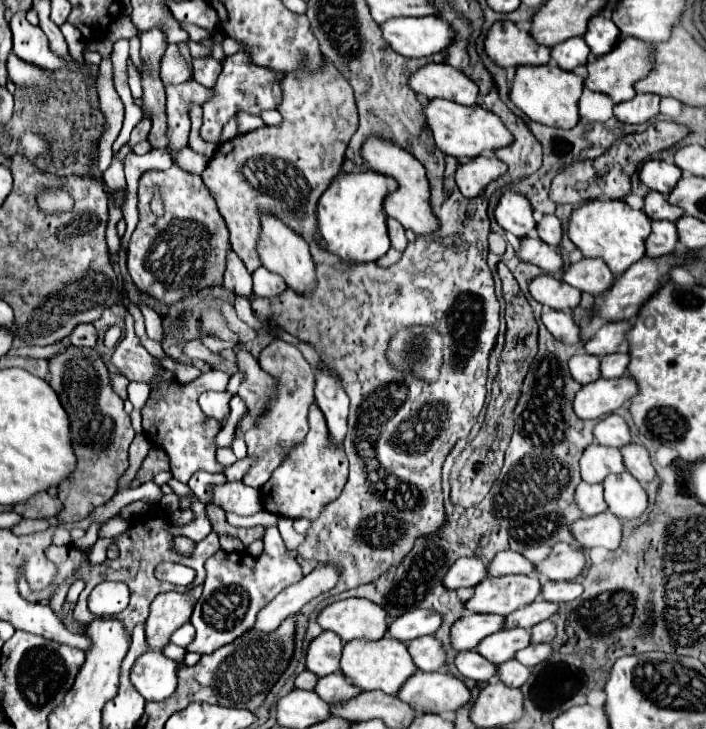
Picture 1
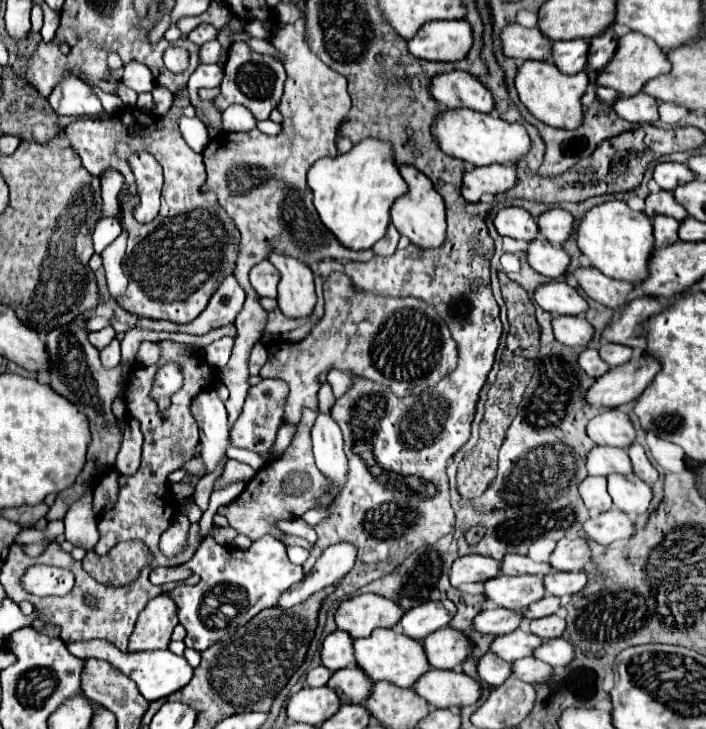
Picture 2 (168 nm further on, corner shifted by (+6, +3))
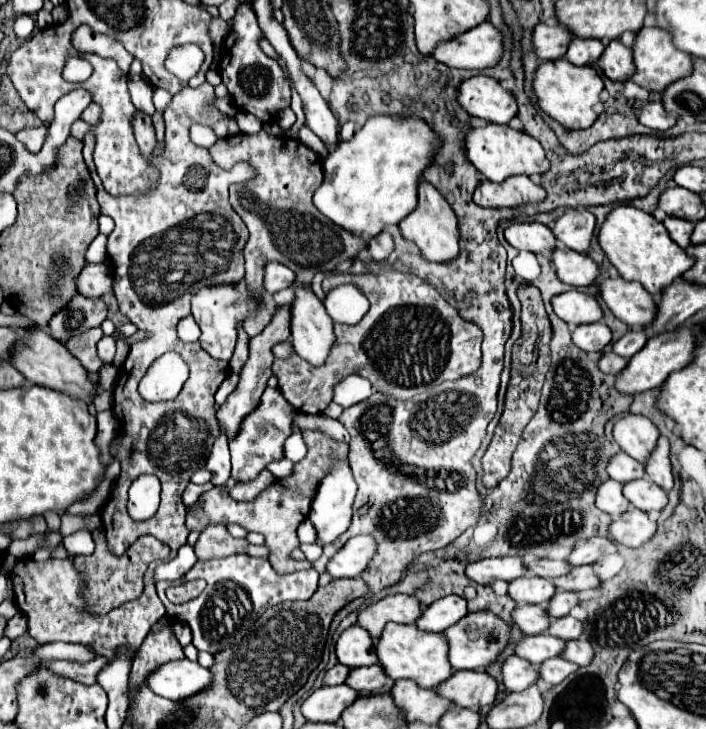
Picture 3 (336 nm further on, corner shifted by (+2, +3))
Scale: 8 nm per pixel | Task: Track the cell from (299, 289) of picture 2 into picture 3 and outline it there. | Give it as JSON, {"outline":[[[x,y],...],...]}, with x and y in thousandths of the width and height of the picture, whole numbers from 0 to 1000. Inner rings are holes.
{"outline":[[[425,392],[411,417],[411,431],[411,458],[419,486],[445,502],[456,499],[473,472],[473,442],[462,431],[456,412],[439,392]]]}

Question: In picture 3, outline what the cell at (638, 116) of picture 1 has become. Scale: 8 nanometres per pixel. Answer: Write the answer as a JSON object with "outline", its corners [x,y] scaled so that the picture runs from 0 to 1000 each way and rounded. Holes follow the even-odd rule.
{"outline":[[[924,137],[924,140],[909,143],[909,145],[904,148],[904,165],[907,165],[912,173],[918,173],[918,176],[924,176],[924,178],[935,178],[935,181],[941,181],[941,178],[946,178],[946,176],[952,176],[952,173],[958,170],[955,159],[949,159],[949,156],[941,151],[941,145],[938,145],[935,137]]]}

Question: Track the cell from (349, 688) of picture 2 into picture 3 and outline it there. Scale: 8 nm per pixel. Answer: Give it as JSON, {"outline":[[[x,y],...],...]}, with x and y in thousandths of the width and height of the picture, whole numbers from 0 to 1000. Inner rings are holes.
{"outline":[[[530,911],[530,914],[496,919],[490,938],[513,955],[524,955],[524,952],[550,952],[552,944],[558,941],[558,933],[552,933],[541,922],[541,914]]]}

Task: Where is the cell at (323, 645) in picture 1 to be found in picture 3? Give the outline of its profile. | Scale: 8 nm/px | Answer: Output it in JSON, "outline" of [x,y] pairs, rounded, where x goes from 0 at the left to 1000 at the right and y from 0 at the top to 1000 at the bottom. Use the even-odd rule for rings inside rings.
{"outline":[[[496,859],[482,870],[476,881],[476,903],[493,916],[527,914],[535,908],[530,900],[530,881],[524,870],[510,859]]]}

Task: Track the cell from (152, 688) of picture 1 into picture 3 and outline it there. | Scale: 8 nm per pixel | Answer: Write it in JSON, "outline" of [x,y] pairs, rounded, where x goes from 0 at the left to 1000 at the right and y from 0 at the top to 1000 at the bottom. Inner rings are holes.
{"outline":[[[266,903],[227,911],[207,927],[207,938],[215,949],[238,960],[261,960],[280,952],[300,933],[300,925],[280,908]]]}

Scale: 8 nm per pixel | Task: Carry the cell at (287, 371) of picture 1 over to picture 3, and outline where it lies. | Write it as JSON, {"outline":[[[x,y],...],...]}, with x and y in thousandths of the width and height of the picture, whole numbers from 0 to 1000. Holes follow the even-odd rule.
{"outline":[[[541,370],[538,376],[482,376],[467,373],[459,387],[456,398],[465,403],[470,395],[482,390],[501,390],[510,395],[510,401],[524,412],[524,425],[518,428],[516,439],[507,444],[473,444],[476,469],[456,502],[442,502],[433,494],[428,494],[422,486],[414,486],[402,494],[388,494],[385,510],[394,519],[394,532],[399,535],[402,546],[431,568],[456,568],[456,562],[470,549],[470,529],[484,521],[493,513],[510,513],[527,524],[527,529],[547,540],[558,543],[561,549],[581,549],[589,540],[598,540],[629,521],[649,521],[654,516],[663,516],[677,508],[680,502],[680,472],[683,472],[683,455],[669,442],[660,442],[649,433],[649,428],[601,384],[581,373],[564,373],[564,370]]]}

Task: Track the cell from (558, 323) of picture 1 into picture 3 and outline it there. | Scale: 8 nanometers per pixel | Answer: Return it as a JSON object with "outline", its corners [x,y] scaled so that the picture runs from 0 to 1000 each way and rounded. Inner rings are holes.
{"outline":[[[856,442],[822,444],[810,455],[810,469],[830,483],[850,483],[864,472],[864,466],[867,466],[864,450]]]}

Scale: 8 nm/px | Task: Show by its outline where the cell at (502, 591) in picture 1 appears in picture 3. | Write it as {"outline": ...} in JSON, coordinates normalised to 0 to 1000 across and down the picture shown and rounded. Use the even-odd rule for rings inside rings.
{"outline":[[[739,790],[720,801],[720,818],[731,829],[765,829],[773,831],[785,815],[785,801],[773,793]]]}

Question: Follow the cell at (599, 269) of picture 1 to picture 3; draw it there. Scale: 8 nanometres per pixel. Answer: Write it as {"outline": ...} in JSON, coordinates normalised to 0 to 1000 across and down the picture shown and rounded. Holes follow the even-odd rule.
{"outline":[[[858,381],[850,390],[850,406],[867,431],[892,450],[912,450],[926,433],[926,409],[904,387]]]}

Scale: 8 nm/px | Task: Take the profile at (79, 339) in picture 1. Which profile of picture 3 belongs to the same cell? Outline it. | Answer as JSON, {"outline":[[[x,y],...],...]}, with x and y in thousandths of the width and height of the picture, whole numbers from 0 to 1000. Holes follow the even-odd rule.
{"outline":[[[147,461],[147,464],[139,469],[139,488],[142,488],[147,497],[159,497],[161,483],[164,483],[164,466],[161,466],[159,461]]]}

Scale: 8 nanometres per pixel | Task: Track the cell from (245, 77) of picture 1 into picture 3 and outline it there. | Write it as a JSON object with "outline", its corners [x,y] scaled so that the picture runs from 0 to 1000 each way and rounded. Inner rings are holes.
{"outline":[[[348,3],[337,8],[337,16],[331,22],[331,36],[314,63],[314,82],[312,82],[312,104],[320,115],[331,143],[337,151],[354,154],[363,162],[368,162],[374,170],[382,167],[397,151],[411,145],[411,115],[399,93],[391,82],[380,80],[368,63],[365,55],[371,52],[371,41],[365,38],[363,19],[357,8]]]}

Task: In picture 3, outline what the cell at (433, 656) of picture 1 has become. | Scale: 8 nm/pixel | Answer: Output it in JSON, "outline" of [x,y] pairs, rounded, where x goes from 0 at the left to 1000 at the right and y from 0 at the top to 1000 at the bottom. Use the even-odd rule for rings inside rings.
{"outline":[[[697,840],[663,842],[643,859],[632,861],[629,872],[635,878],[635,905],[640,916],[643,919],[686,919],[694,908],[703,905],[703,900],[720,883],[720,867],[722,867],[722,859],[705,845],[700,845]]]}

